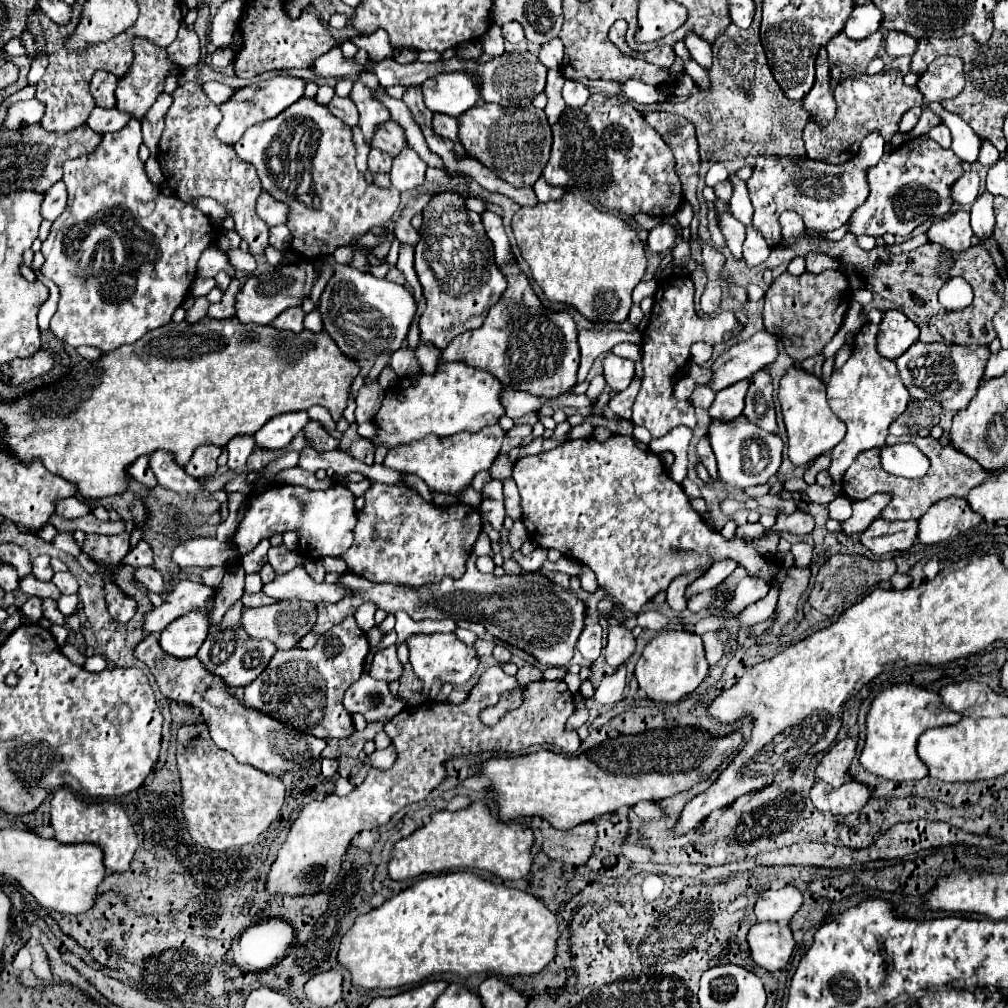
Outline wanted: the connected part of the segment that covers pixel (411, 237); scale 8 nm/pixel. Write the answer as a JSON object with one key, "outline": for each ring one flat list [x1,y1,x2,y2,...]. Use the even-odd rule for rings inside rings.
{"outline":[[402,214,402,216,396,220,394,236,398,238,398,242,400,242,400,244,410,244,410,246,414,246,414,242,418,240,418,232,412,228,410,218,408,218,406,214]]}

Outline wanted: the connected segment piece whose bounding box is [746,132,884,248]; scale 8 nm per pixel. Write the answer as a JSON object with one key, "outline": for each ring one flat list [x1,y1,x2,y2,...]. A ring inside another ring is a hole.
{"outline":[[872,132,862,140,860,152,850,160,850,166,832,165,821,161,802,158,756,158,752,176,746,180,748,194,754,206,754,228,774,248,780,240,778,216,784,210,794,210,802,216,806,228,816,232,836,230,850,220,850,214,868,198,866,168,874,166,884,154,884,138]]}

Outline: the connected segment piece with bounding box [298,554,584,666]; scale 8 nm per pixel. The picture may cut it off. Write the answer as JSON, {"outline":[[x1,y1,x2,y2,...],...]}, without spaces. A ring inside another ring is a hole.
{"outline":[[470,554,462,578,444,578,440,584,426,584,420,588,376,584,352,572,342,574,340,584,350,590,348,598,334,604,316,604,318,620,308,636,298,642,300,648,312,648,318,636,328,632,344,618,354,616,356,610,366,602,374,602,376,608,382,608,388,614,404,610,412,620,418,622,442,618,480,622,488,634,530,652,534,658,538,658,538,662,546,666,566,666,574,654,574,644,584,628,584,604,572,592,560,588,558,594,556,586,548,578,532,572,512,576,504,574,500,578,494,574,484,574,476,568,476,554]]}

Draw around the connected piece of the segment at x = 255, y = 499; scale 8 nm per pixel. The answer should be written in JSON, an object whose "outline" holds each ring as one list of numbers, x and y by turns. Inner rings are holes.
{"outline":[[334,484,328,490,310,490,304,486,270,486,266,492,252,494,248,500,246,516,238,524,232,542,238,548,238,554,244,556,250,552,262,538,272,534,282,534,294,530,300,538,300,554,312,560,322,560,326,556,342,556,352,546,356,526,356,508,354,494,342,486]]}

